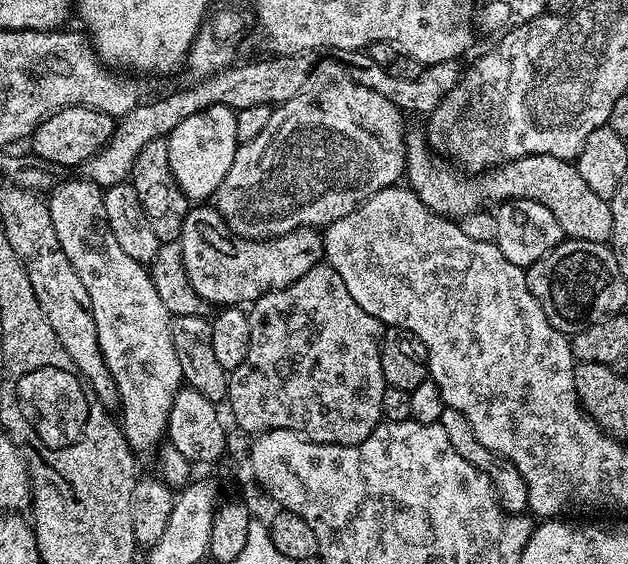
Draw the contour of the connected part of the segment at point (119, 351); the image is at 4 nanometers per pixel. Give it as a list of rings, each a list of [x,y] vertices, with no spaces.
[[[83,178],[64,180],[47,193],[46,199],[50,218],[54,222],[54,234],[58,234],[58,242],[62,242],[66,258],[70,258],[70,266],[74,266],[78,278],[82,278],[82,286],[86,286],[86,294],[90,294],[99,346],[120,395],[119,411],[124,411],[124,437],[133,452],[155,453],[165,443],[171,406],[184,384],[182,366],[178,366],[178,354],[174,354],[174,342],[170,338],[172,317],[166,306],[162,306],[158,290],[154,290],[151,271],[130,258],[130,254],[126,254],[126,250],[122,250],[122,246],[118,246],[114,239],[106,219],[106,206],[100,186]]]

